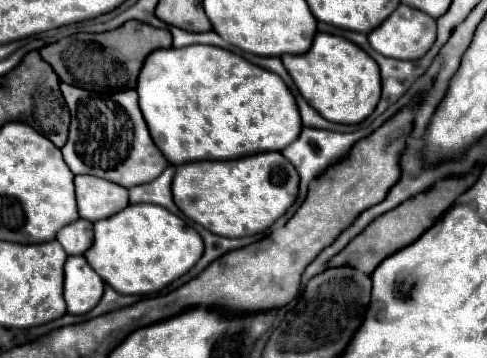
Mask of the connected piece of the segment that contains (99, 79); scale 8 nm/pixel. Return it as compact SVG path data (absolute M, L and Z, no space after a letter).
M128 21L122 27L106 33L76 33L64 37L52 45L40 49L46 63L52 65L60 81L80 85L82 89L114 93L136 89L136 79L144 59L156 49L172 47L172 33L168 29L156 29L142 21Z

